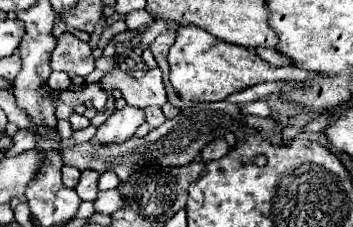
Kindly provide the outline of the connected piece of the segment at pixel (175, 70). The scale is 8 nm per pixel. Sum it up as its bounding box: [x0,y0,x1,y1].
[167,24,320,102]

